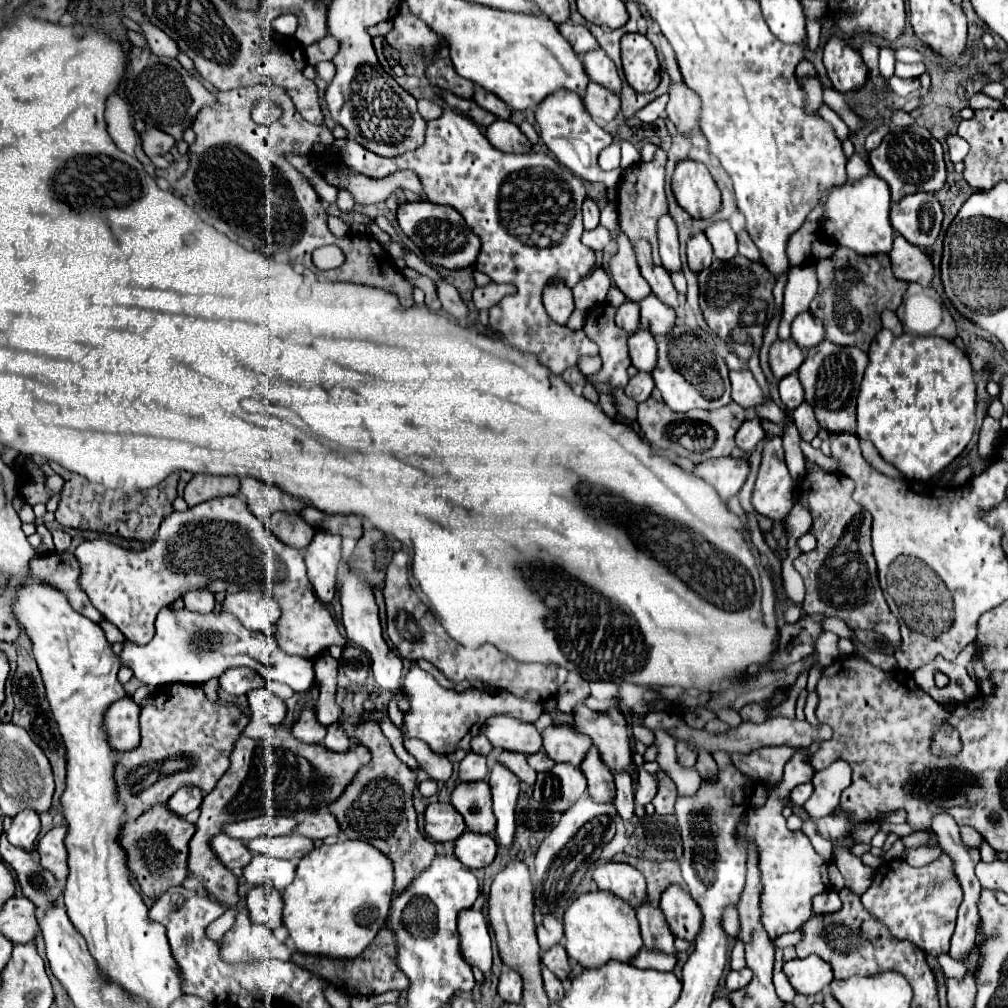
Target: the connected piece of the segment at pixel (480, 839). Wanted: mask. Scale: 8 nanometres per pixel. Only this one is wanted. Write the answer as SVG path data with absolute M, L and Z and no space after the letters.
M463 832L463 836L455 840L455 856L469 870L489 866L495 854L497 854L497 844L489 834Z

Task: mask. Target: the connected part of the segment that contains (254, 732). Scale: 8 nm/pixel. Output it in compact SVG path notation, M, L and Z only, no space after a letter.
M267 688L251 690L247 694L249 708L251 708L251 720L247 728L243 730L245 736L251 738L263 738L269 732L271 724L279 724L285 720L287 706L283 700L279 700L275 694L271 694Z

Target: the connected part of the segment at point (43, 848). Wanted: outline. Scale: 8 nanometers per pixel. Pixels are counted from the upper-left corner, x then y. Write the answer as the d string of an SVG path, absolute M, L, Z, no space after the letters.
M55 826L39 840L39 846L37 846L41 856L41 866L49 870L59 882L63 882L69 874L65 834L67 834L65 826Z

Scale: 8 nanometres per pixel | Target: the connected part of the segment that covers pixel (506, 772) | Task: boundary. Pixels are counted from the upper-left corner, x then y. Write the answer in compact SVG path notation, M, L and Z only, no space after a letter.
M495 762L489 778L493 794L493 814L497 818L497 838L503 846L513 842L515 834L515 804L519 796L519 778L503 764Z

